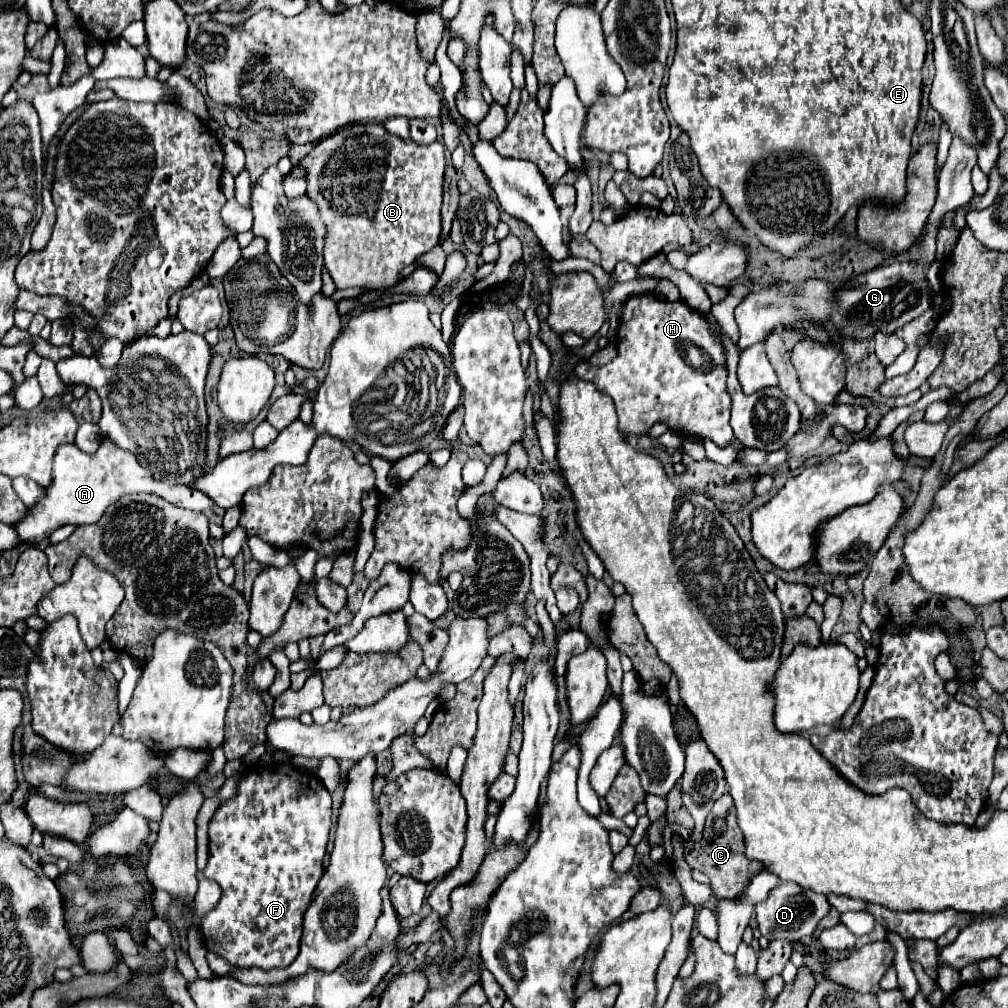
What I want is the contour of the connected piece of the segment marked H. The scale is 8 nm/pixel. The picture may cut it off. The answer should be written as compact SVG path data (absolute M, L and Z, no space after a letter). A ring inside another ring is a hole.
M638 294L626 300L620 326L618 326L618 354L612 362L602 368L592 366L590 362L576 364L576 376L592 382L600 392L608 394L620 416L620 432L626 436L630 434L646 434L654 422L668 424L670 430L676 430L682 436L696 436L696 438L712 438L718 446L726 446L734 440L734 432L730 426L730 396L726 392L726 362L724 362L724 348L720 340L710 334L708 322L696 314L690 306L680 302L660 300L656 296ZM696 346L706 358L710 358L708 366L692 368L684 358L686 350Z

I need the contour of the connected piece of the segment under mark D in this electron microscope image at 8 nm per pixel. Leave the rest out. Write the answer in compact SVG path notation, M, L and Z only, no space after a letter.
M780 882L780 886L774 886L766 898L766 902L756 906L756 922L760 928L760 934L768 940L788 938L788 940L800 940L814 932L816 924L830 912L828 898L824 894L816 894L812 890L800 888L794 882Z

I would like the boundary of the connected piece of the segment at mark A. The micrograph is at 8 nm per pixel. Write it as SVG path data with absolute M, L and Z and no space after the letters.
M104 440L94 456L82 454L74 444L68 444L68 446L60 446L56 450L52 486L48 486L44 492L44 498L40 498L40 502L36 502L36 506L28 508L24 518L14 524L14 530L20 538L20 542L36 544L36 542L46 540L60 526L66 526L66 524L82 526L82 524L98 522L110 504L114 504L124 494L134 494L134 492L158 494L176 506L192 508L192 510L200 510L200 512L214 506L212 500L208 500L202 492L196 492L186 486L172 486L172 484L166 486L164 482L156 480L150 472L146 472L140 466L140 462L136 460L136 456L132 452L120 450L110 440Z

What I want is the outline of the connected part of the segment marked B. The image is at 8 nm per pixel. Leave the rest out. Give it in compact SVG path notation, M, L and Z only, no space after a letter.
M354 124L348 126L344 130L340 130L338 134L318 142L314 146L314 150L298 164L298 168L292 172L292 176L300 176L306 172L308 178L308 196L312 200L318 202L322 218L328 226L328 238L326 238L326 246L324 246L324 260L326 260L326 268L332 276L332 280L336 282L336 288L354 288L354 286L366 286L368 290L378 290L378 288L390 288L396 282L400 282L398 274L402 268L410 266L420 254L428 252L430 248L434 248L436 244L440 244L440 208L442 208L442 180L444 180L444 168L446 168L446 158L444 158L444 146L440 142L432 142L428 146L420 146L412 140L404 142L404 138L396 138L394 134L388 134L388 130L382 124Z

